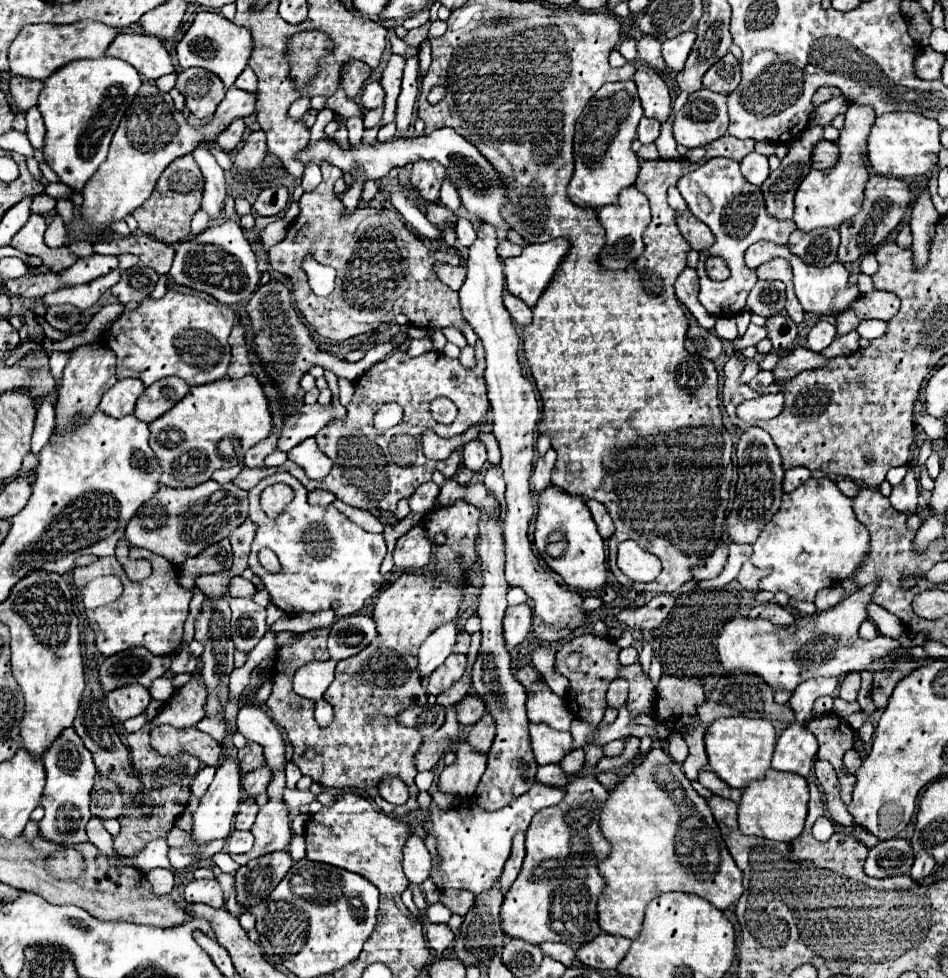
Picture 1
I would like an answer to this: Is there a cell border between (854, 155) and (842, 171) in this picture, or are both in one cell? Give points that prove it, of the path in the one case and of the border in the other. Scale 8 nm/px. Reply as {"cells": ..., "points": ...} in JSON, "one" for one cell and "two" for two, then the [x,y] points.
{"cells":"one","points":[[848,162]]}

